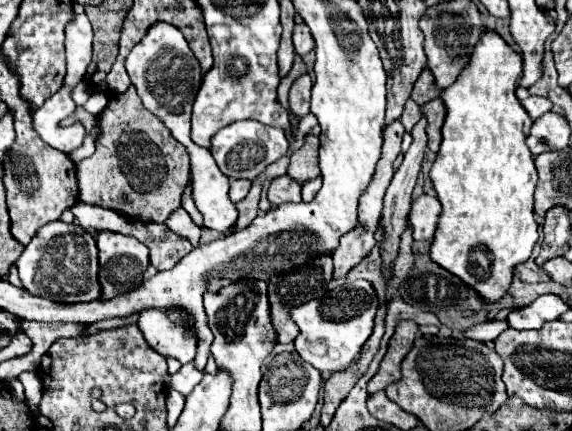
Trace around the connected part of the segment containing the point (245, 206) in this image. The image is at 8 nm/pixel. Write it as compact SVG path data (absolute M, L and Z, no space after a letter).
M253 183L249 195L243 201L237 203L237 211L239 211L239 219L237 219L237 227L235 227L237 231L245 229L257 217L257 213L259 213L259 207L257 207L259 195L261 195L261 185Z

